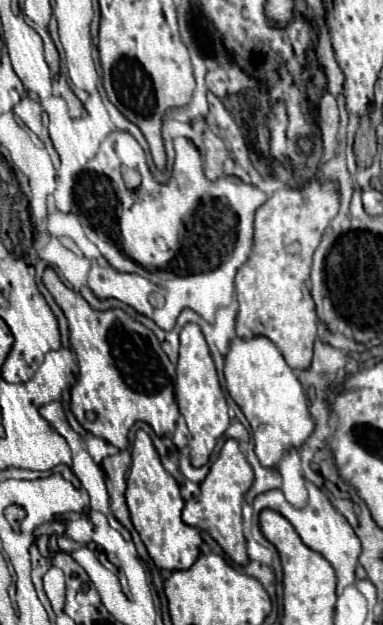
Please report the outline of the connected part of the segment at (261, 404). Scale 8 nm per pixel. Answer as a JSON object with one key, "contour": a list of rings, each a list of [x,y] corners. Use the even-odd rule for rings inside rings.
{"contour":[[[266,336],[234,338],[224,356],[224,378],[232,400],[242,408],[250,422],[256,456],[266,468],[278,466],[284,452],[298,448],[312,434],[314,424],[306,406],[306,394],[282,352]]]}

